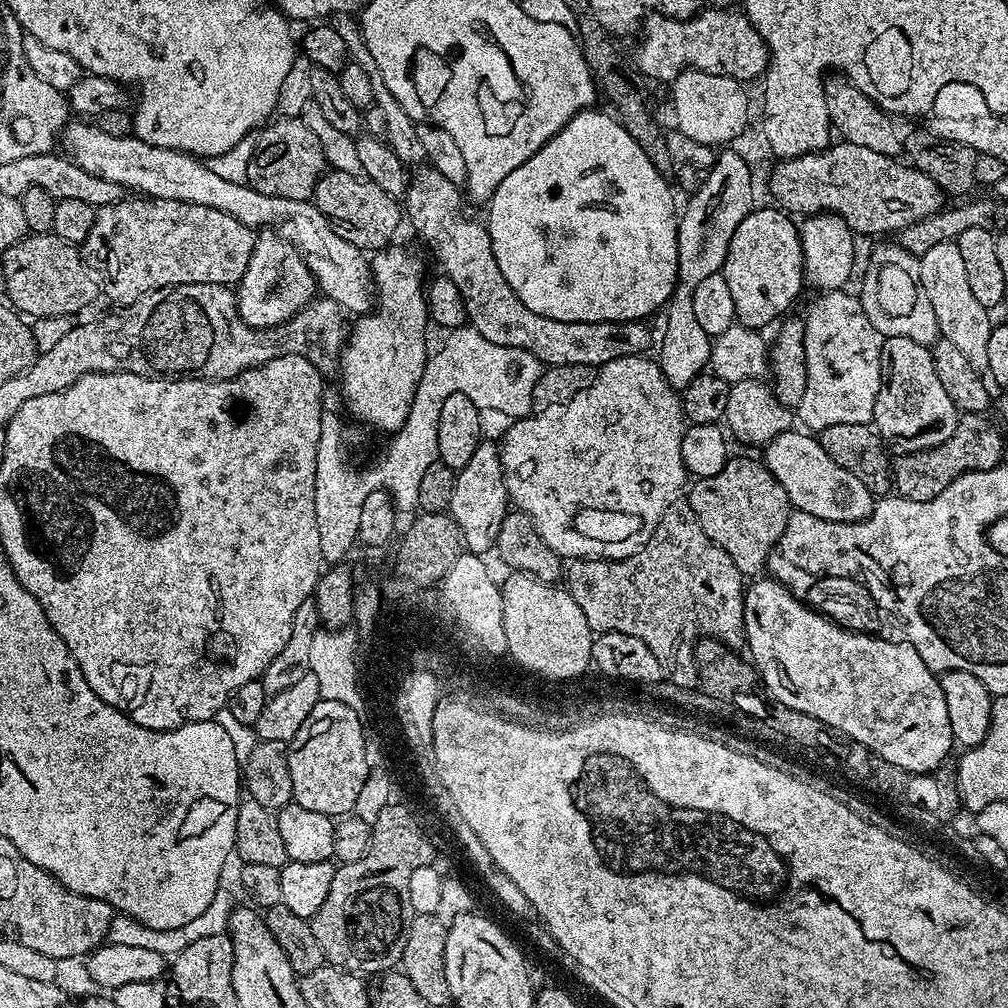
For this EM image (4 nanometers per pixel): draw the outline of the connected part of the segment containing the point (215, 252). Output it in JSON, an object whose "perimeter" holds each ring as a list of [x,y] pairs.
{"perimeter":[[[125,198],[116,204],[96,209],[94,226],[86,241],[86,260],[89,265],[104,271],[99,287],[113,300],[113,305],[132,304],[151,292],[163,292],[173,286],[211,286],[213,284],[239,284],[251,267],[256,237],[230,218],[177,200],[151,198]]]}

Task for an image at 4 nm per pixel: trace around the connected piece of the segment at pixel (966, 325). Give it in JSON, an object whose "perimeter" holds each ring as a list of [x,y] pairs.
{"perimeter":[[[940,246],[927,257],[926,262],[926,279],[939,331],[950,334],[950,338],[954,338],[954,342],[966,350],[970,362],[974,362],[978,370],[990,370],[993,366],[993,346],[998,339],[996,320],[992,317],[993,309],[978,298],[974,285],[970,283],[970,274],[966,274],[962,254],[954,246]]]}

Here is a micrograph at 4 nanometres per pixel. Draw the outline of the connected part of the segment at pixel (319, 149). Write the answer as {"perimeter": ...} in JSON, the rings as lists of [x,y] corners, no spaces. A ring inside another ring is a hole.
{"perimeter":[[[294,114],[285,115],[269,132],[259,137],[259,144],[253,152],[250,183],[262,194],[270,198],[282,198],[283,200],[293,200],[307,204],[315,201],[334,174],[334,161],[332,151],[328,146],[328,140],[314,130],[314,126],[306,126]]]}

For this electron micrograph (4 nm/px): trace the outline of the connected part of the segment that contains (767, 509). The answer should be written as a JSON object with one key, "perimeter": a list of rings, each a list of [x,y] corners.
{"perimeter":[[[744,460],[737,464],[729,463],[717,476],[702,477],[694,484],[696,485],[686,492],[688,505],[694,518],[698,518],[698,526],[702,526],[706,538],[710,538],[710,546],[714,546],[714,550],[718,550],[718,554],[722,554],[726,562],[730,562],[730,566],[734,566],[734,570],[738,570],[741,576],[751,577],[751,572],[755,573],[759,569],[760,559],[769,543],[775,540],[776,532],[783,526],[786,515],[784,495],[774,482],[768,480],[763,467],[756,465],[755,468]]]}

